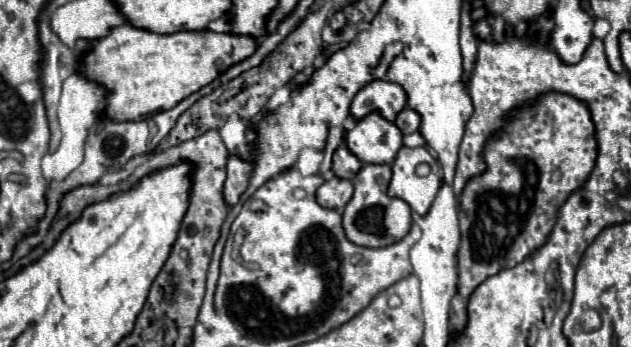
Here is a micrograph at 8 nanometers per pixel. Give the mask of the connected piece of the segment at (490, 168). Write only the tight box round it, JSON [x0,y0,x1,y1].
[451,93,597,331]

